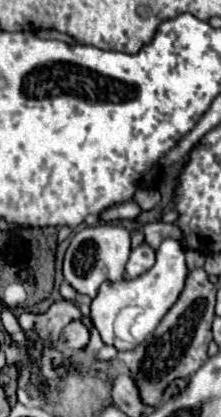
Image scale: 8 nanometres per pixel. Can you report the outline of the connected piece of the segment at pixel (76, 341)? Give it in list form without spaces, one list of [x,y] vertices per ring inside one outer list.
[[[72,321],[64,327],[62,337],[70,349],[82,349],[90,341],[90,331],[86,329],[86,325],[82,325],[82,321]]]

